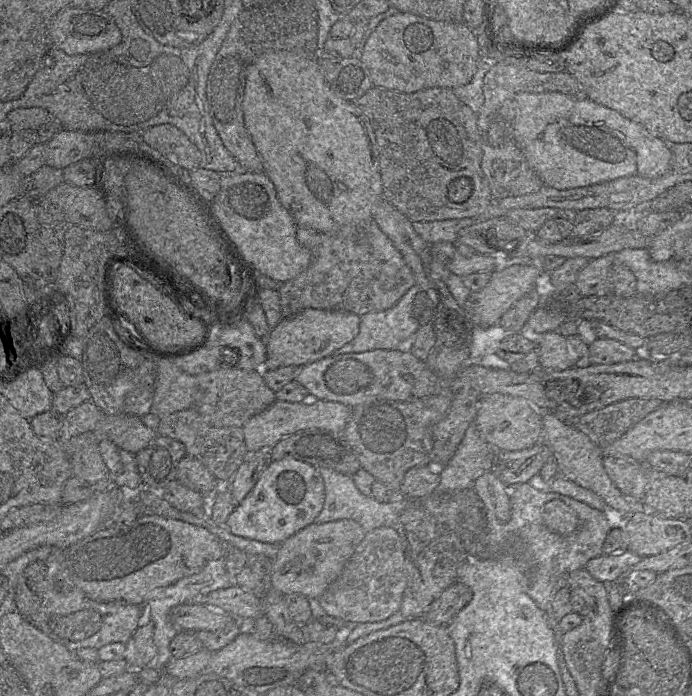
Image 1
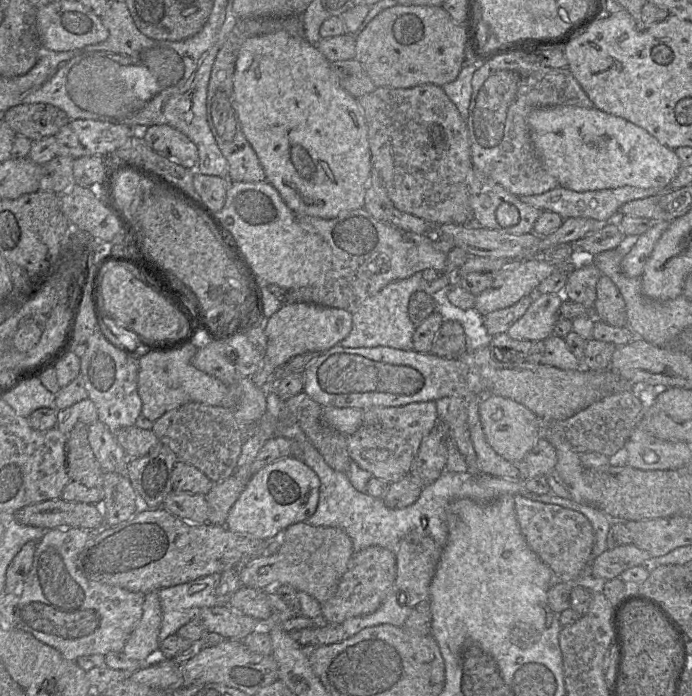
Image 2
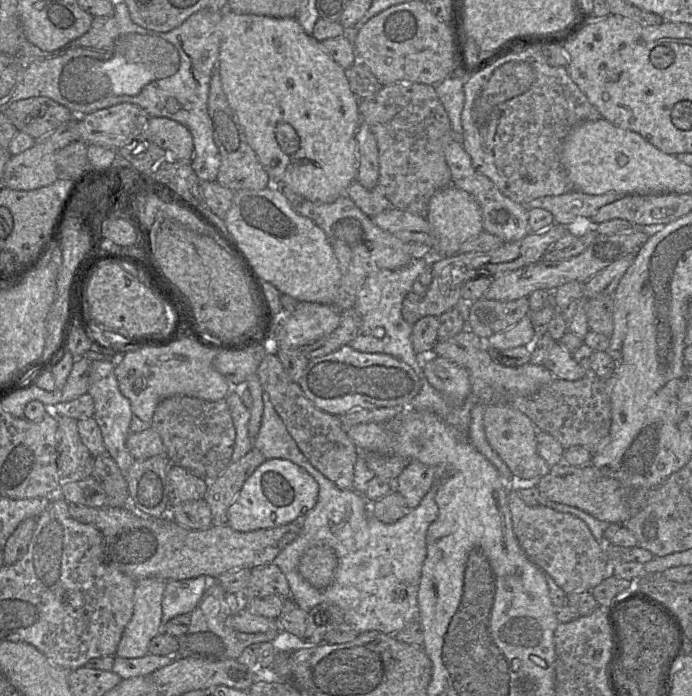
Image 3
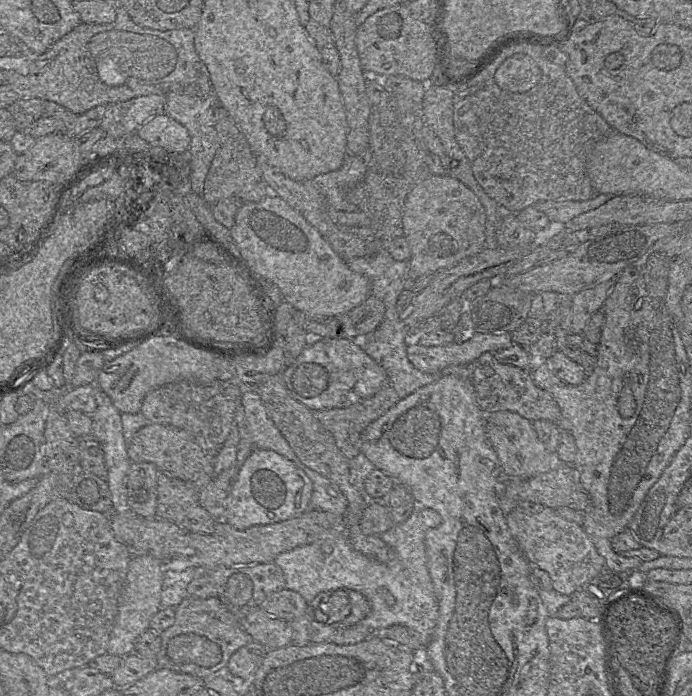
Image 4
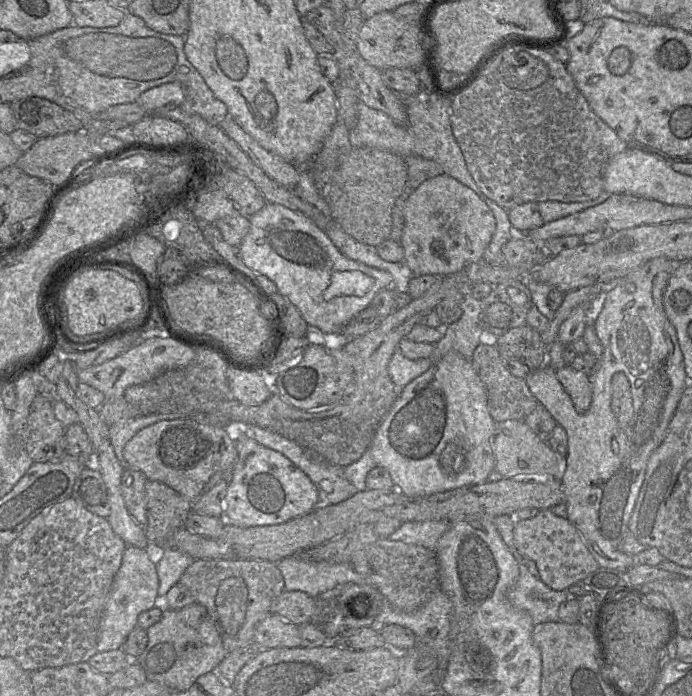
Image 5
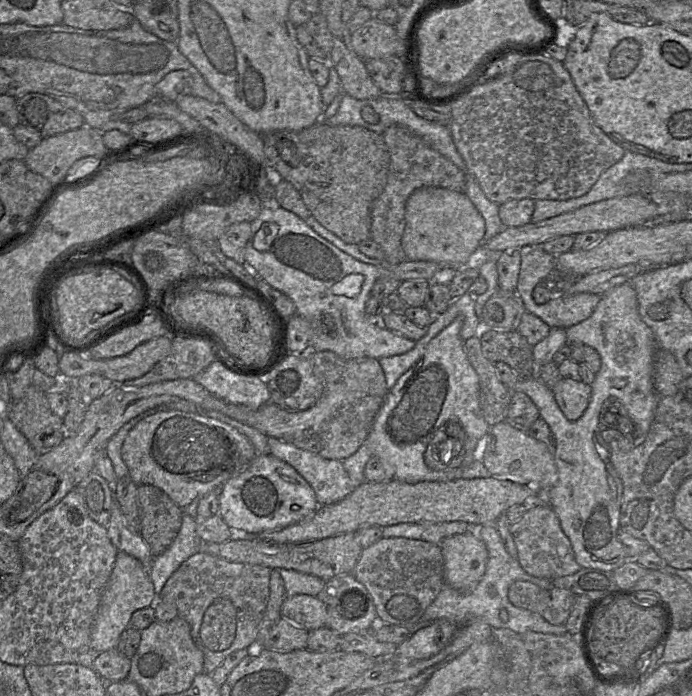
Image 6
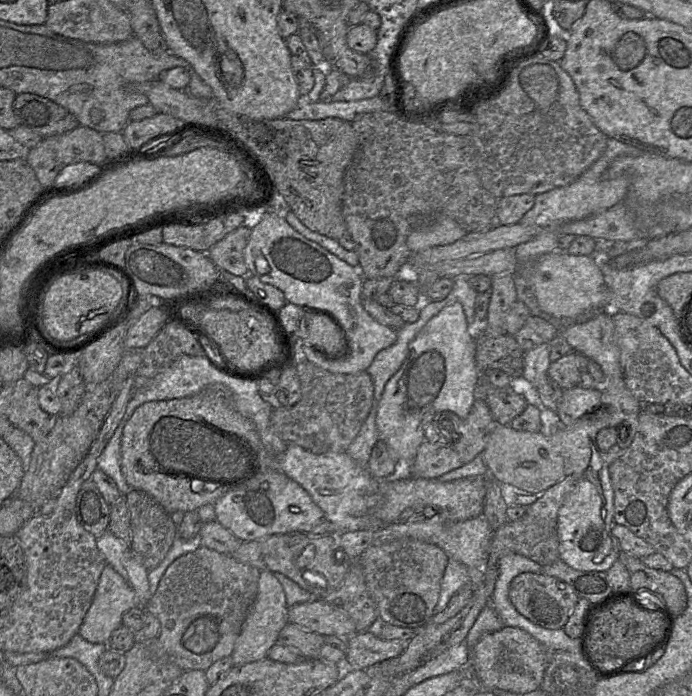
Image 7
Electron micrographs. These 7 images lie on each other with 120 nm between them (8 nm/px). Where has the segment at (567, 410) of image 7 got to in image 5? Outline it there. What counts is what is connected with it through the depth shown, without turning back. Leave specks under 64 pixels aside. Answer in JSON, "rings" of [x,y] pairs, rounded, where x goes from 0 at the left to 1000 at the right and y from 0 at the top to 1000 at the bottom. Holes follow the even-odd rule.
{"rings":[[[824,524],[802,532],[815,559],[827,573],[832,591],[845,593],[855,576],[854,543],[841,534],[832,533]]]}

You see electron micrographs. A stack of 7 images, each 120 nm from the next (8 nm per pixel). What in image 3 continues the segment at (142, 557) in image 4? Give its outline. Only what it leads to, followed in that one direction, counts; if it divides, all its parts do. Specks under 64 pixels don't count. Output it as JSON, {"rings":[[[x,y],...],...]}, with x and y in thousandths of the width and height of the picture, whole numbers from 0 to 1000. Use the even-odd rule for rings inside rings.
{"rings":[[[211,830],[197,836],[194,878],[166,943],[202,945],[214,940],[217,921],[234,907],[234,859],[240,835]]]}

